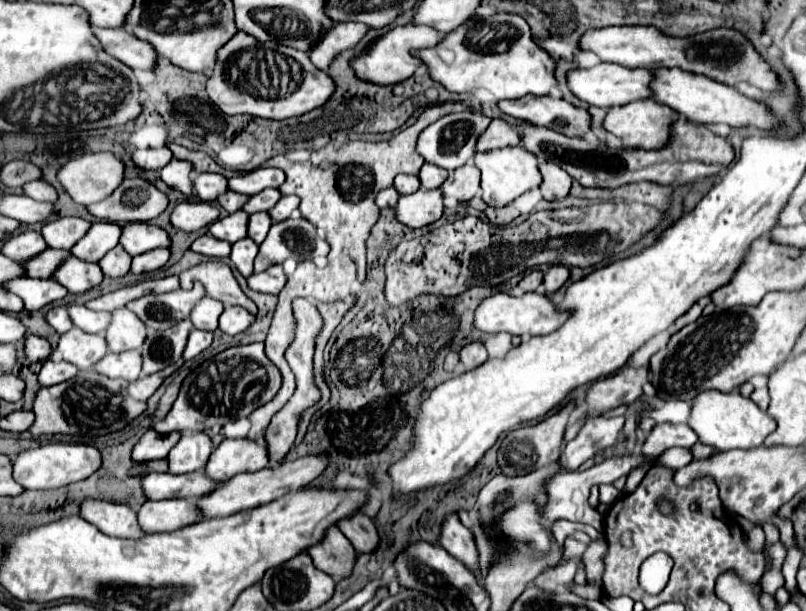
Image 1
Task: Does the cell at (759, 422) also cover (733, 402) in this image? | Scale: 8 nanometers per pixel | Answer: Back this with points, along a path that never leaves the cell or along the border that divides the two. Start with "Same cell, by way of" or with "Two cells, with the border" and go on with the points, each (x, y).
Same cell, by way of (749, 407)

